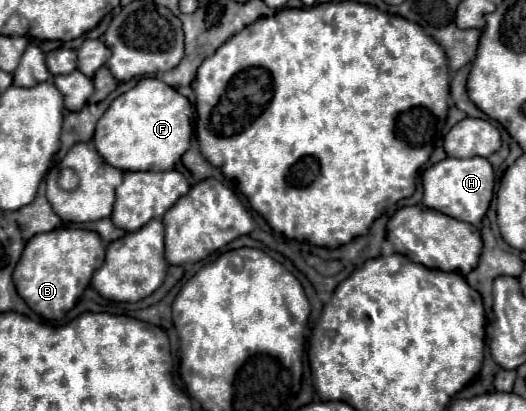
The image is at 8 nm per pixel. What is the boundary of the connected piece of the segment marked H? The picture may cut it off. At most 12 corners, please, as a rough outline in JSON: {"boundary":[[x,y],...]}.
{"boundary":[[485,157],[423,171],[423,205],[481,223],[495,175]]}

